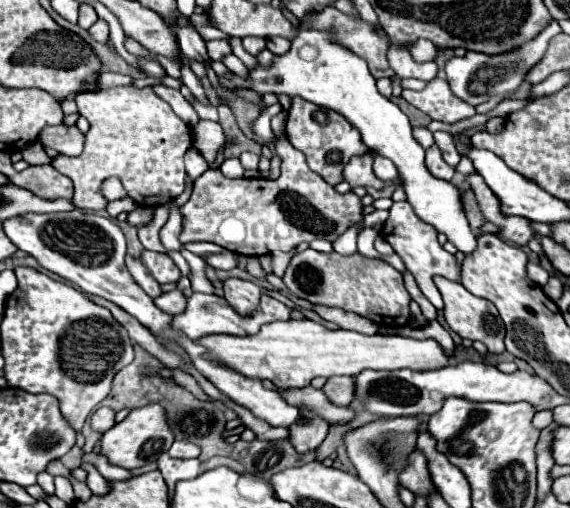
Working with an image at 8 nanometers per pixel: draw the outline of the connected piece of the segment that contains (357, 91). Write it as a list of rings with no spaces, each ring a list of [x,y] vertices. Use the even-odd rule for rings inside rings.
[[[301,28],[299,34],[291,40],[289,52],[275,56],[271,66],[257,64],[253,70],[249,70],[247,78],[233,72],[217,78],[219,84],[227,90],[247,88],[261,96],[301,96],[307,102],[343,114],[361,132],[363,142],[369,146],[369,150],[389,158],[397,166],[403,180],[403,190],[407,192],[407,200],[413,206],[415,214],[431,224],[437,232],[443,232],[447,240],[453,242],[463,254],[471,254],[477,248],[477,238],[471,232],[457,188],[451,182],[441,182],[439,178],[433,178],[429,170],[425,170],[425,150],[413,138],[409,118],[389,98],[379,94],[367,62],[351,52],[347,46],[337,42],[337,38],[333,38],[329,30]]]

